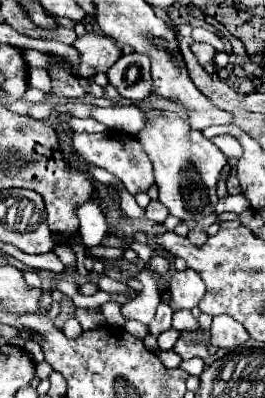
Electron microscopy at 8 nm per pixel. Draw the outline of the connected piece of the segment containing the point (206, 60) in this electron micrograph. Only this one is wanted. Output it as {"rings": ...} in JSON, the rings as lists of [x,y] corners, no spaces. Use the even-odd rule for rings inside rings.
{"rings":[[[192,43],[192,53],[196,55],[198,63],[208,71],[208,73],[214,73],[214,53],[216,49],[212,45],[206,45],[206,43]]]}

